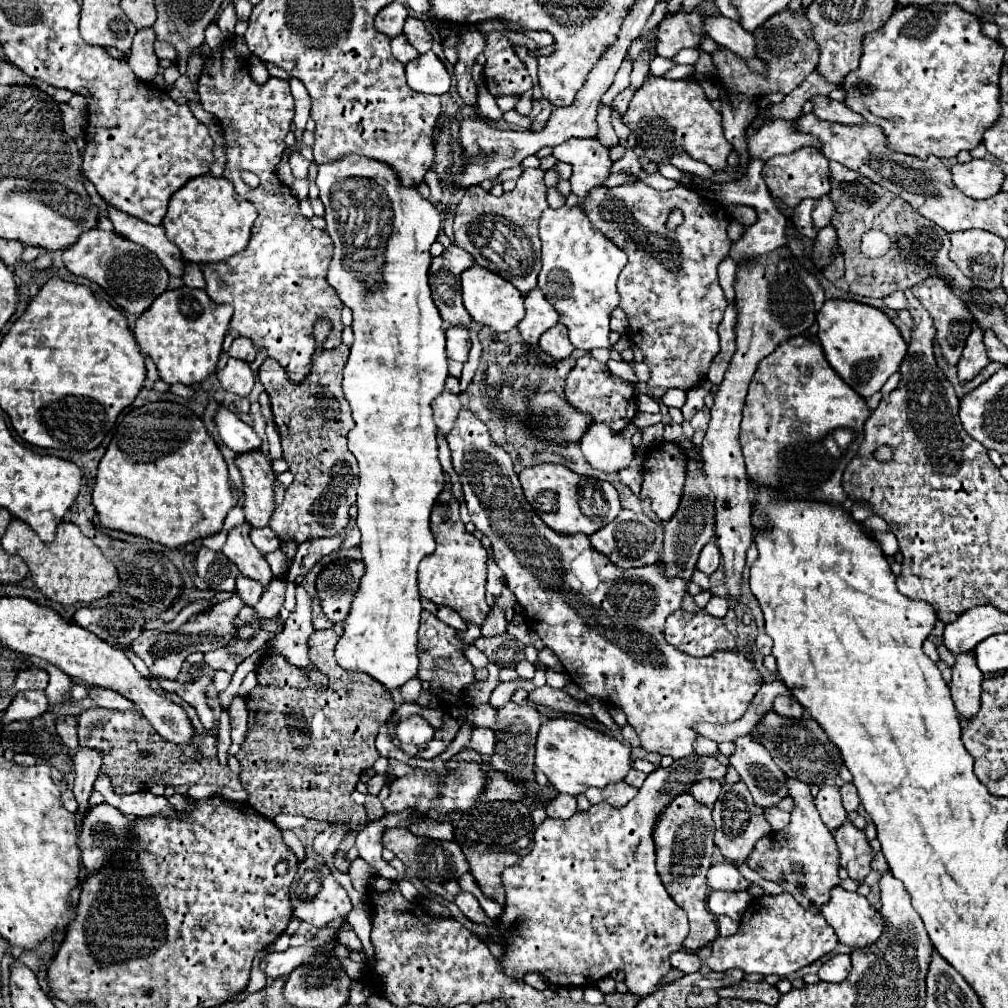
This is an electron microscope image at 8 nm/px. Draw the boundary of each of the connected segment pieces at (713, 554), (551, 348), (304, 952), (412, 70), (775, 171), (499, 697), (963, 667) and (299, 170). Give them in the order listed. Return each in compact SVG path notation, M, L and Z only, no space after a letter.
M709 542L709 546L705 546L705 550L701 550L701 554L699 554L697 568L709 576L719 568L719 564L721 564L721 554L719 554L717 546L713 542Z
M555 324L551 330L547 330L541 340L539 340L539 348L543 352L547 352L551 358L555 360L565 360L571 356L571 352L575 350L573 344L569 342L569 330L565 330L565 326Z
M307 944L307 946L299 946L299 948L289 948L285 952L273 952L267 954L259 968L265 972L267 978L287 978L291 974L293 968L297 968L301 962L307 962L309 958L313 958L313 948L315 944Z
M425 52L417 60L409 62L405 66L405 72L407 72L407 84L413 90L439 96L451 88L451 74L433 52Z
M809 146L795 150L793 154L773 156L763 166L763 178L771 190L771 194L787 204L787 216L791 216L791 210L805 198L821 198L829 194L831 182L829 182L829 160Z
M510 682L501 683L492 692L489 699L489 704L495 709L504 706L507 702L511 700L512 695L518 689L524 689L528 693L536 688L531 682Z
M967 650L965 654L955 654L953 664L953 678L951 678L951 696L955 702L955 708L959 716L971 718L979 710L979 694L981 694L981 682L983 674L977 670L977 660L973 658L973 650Z
M291 152L289 154L289 164L291 164L291 170L293 170L295 178L307 178L309 162L301 156L301 152Z

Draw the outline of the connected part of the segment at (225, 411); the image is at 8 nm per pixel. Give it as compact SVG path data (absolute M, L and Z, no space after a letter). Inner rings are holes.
M219 406L213 424L221 436L221 440L225 442L227 448L231 448L235 454L243 454L243 452L251 452L261 448L261 438L253 432L251 426L247 426L245 422L239 420L239 416L235 412L231 412L227 406Z

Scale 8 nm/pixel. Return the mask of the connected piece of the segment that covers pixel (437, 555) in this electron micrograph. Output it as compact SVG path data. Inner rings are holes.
M449 486L435 500L431 512L431 532L435 536L437 548L419 564L419 594L435 604L447 604L455 608L465 622L481 626L489 612L489 604L485 600L487 550L481 540L465 530L465 524L459 518L459 502L455 500Z

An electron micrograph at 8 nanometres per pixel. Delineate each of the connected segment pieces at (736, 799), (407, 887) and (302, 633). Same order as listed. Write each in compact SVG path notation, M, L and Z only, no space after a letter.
M739 780L735 784L723 784L719 800L713 806L713 822L715 822L715 844L721 854L731 862L745 862L751 854L753 844L771 832L769 822L765 820L765 808L757 806L747 792L747 786Z
M401 879L398 884L405 899L409 901L420 900L419 892L409 880Z
M297 586L297 606L291 612L291 616L287 618L281 634L277 634L267 644L267 648L275 654L285 656L295 666L301 666L301 668L305 666L307 668L310 664L310 674L308 676L314 678L314 684L326 686L329 683L328 678L315 668L309 660L309 656L307 656L307 640L309 640L311 632L313 632L311 600L309 600L307 592L303 590L303 586Z

